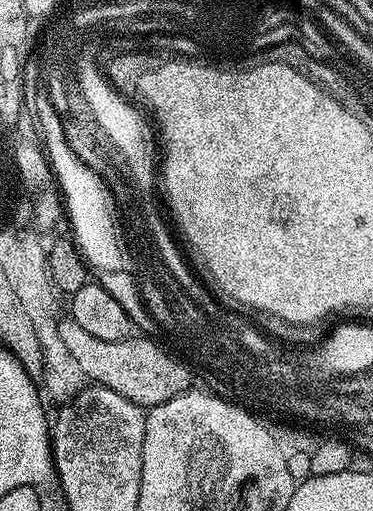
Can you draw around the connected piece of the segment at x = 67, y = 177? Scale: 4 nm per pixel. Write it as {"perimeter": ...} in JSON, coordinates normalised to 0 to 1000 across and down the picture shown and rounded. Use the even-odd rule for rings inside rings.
{"perimeter":[[[118,168],[102,170],[97,180],[91,229],[97,249],[105,250],[105,264],[115,280],[115,297],[118,303],[126,305],[131,321],[137,321],[147,358],[161,358],[155,376],[166,386],[169,405],[177,409],[180,436],[193,436],[196,458],[190,456],[190,460],[198,464],[204,483],[212,485],[217,501],[225,503],[228,511],[233,511],[257,532],[273,524],[300,524],[300,517],[311,517],[311,509],[322,509],[322,501],[311,501],[311,477],[319,470],[316,440],[306,434],[306,423],[290,423],[290,411],[303,403],[298,380],[276,360],[273,348],[268,348],[252,333],[241,333],[241,327],[231,325],[231,319],[220,317],[220,311],[209,309],[209,303],[190,292],[177,262],[169,258],[158,223],[150,221],[145,207],[137,204],[134,184]]]}

